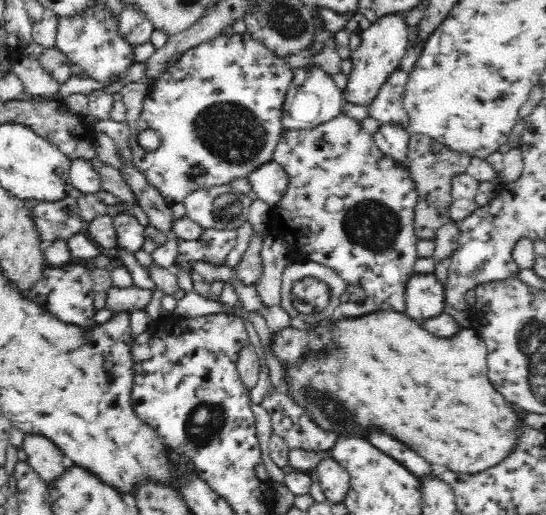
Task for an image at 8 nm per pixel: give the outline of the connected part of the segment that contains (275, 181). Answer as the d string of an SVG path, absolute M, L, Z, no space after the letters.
M274 160L250 172L248 180L252 183L252 191L256 192L258 198L270 209L276 207L278 202L284 198L289 182L288 174L283 166Z

